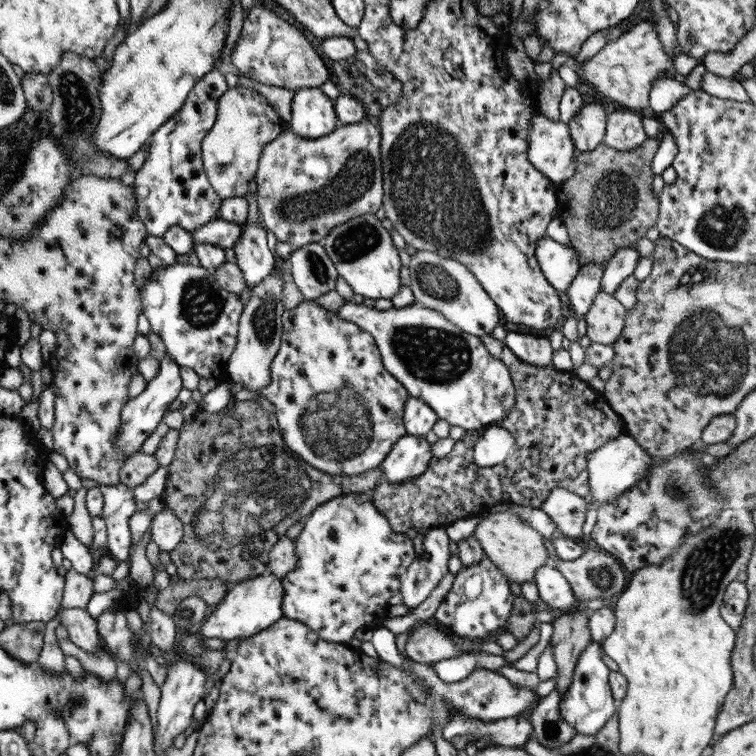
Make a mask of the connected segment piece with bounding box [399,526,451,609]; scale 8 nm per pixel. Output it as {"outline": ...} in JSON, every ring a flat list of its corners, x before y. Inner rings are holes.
{"outline":[[444,527,430,528,422,545,422,553,416,556,406,575,401,578,399,592,402,594,402,604,408,608,415,609,422,604,449,572,451,552]]}

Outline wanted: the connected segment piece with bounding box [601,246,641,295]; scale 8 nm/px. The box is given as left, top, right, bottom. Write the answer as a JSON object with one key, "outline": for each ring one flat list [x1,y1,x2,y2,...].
{"outline":[[636,246,618,249,604,266,601,290,608,295,614,295,618,286,633,274,640,257]]}

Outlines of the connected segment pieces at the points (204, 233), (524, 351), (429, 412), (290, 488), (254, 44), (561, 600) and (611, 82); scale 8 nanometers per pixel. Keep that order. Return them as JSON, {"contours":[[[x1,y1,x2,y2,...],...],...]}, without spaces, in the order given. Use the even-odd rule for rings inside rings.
{"contours":[[[216,218,206,222,204,226,192,230,190,235,192,235,193,246,199,242,212,244,223,249,233,249,236,242,242,238,242,225]],[[507,331,503,342,520,360,528,364,542,368,552,366,553,350,546,336]],[[409,396,403,410,403,423,408,435,425,437,433,429,436,420,436,411,424,400]],[[234,399,234,402,220,412,210,413,206,410,198,410,194,414,192,422,184,423,179,430,179,440,175,449,175,455,172,462,167,466,166,488,164,494,167,494,167,508,170,508,181,520,184,526,184,538,174,550,169,552,172,559,171,563,176,567,177,576,182,579,220,579,224,584,228,584,229,589,238,583,240,580,252,579,269,571,269,552,272,547,277,544,281,537,287,536,287,531,294,526,298,521,305,516,312,515,313,511,322,504,329,502,334,497,347,496,348,494,361,494,371,492,372,489,382,481,382,468,376,467,374,470,364,472,359,475,332,476,326,472,314,468,312,465,306,464,304,460,290,452,286,447,284,439,281,435,280,428,277,427,277,418,274,411,267,411,263,404,256,399,239,401],[186,554,190,558,190,564,182,562,182,555]],[[256,1,244,17,242,32,230,58,238,68,238,75,266,86,278,86,294,92,304,88,320,88,328,79,332,79,330,68,325,66,304,34,276,16,272,10,266,9,260,1]],[[550,564,542,566,536,572,534,581,539,591,539,598,554,609,574,612,582,601,576,598,568,580]],[[650,21,634,25,619,38,611,40,595,56,581,64,571,61,579,83,592,86,596,93,624,108,641,108,648,112,648,98,656,78,675,78,678,74,675,58,664,53,659,36]]]}

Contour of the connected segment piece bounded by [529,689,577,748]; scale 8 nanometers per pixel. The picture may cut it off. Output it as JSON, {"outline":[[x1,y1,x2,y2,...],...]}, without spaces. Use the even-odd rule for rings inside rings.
{"outline":[[552,690,550,694,540,699,540,703,533,708,529,720,532,720,534,733,538,742,548,748,558,748,560,744,568,742,577,730,566,722,560,715,560,694]]}

